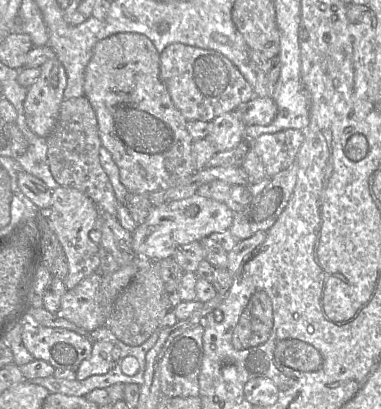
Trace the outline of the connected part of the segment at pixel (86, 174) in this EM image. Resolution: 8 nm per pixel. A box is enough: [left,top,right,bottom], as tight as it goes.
[47,96,118,215]

